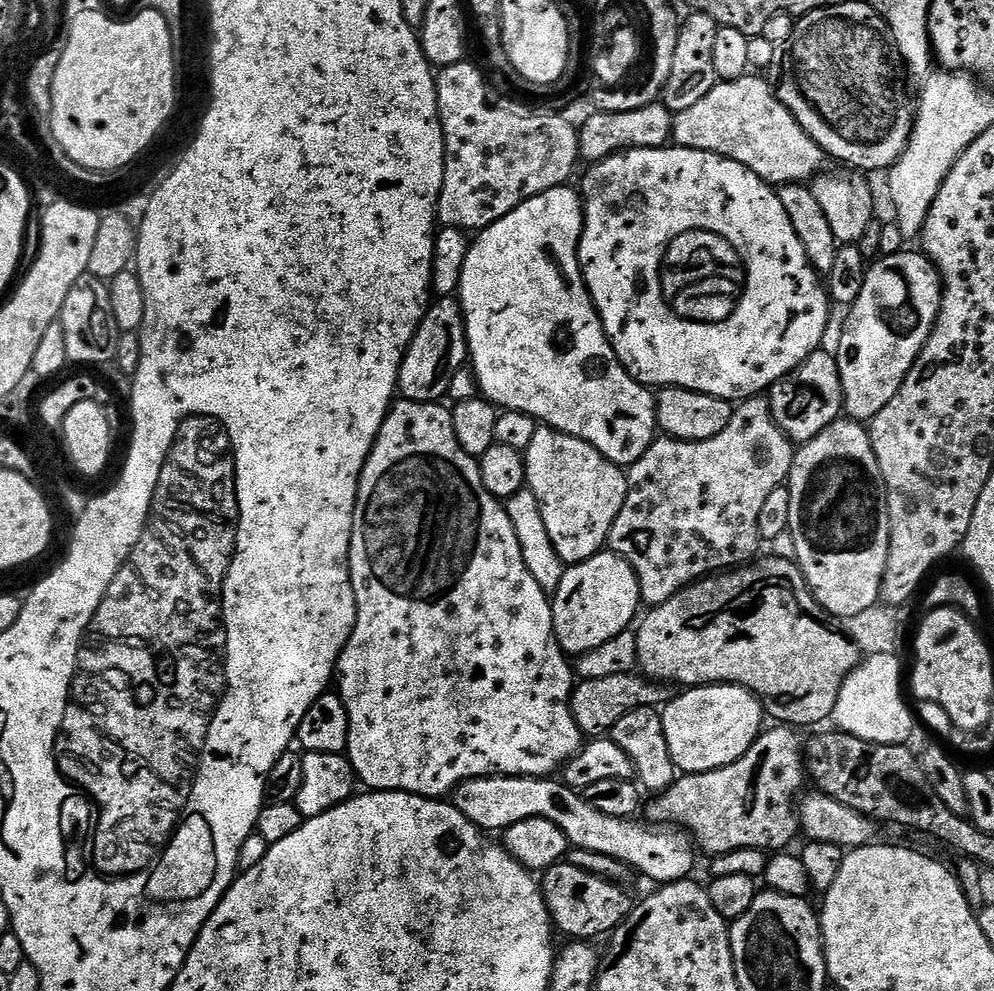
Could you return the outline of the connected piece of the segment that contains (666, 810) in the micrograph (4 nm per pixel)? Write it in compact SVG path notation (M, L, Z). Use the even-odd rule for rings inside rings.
M772 726L769 730L761 731L760 735L757 736L756 741L750 746L750 750L746 754L742 754L742 758L738 758L738 762L734 762L730 766L722 766L718 770L710 770L709 772L704 772L703 774L694 774L693 776L684 774L679 778L673 779L672 784L669 786L665 792L659 793L655 797L656 800L648 808L649 821L655 822L660 826L672 825L681 830L683 830L691 839L694 841L695 847L700 848L705 852L708 858L713 856L721 856L727 852L733 852L734 850L742 850L743 848L758 848L761 850L769 850L768 848L776 848L772 850L784 850L788 843L792 840L792 835L797 835L798 832L798 820L794 815L794 801L801 795L800 787L803 786L804 780L806 784L806 768L802 763L801 748L802 740L799 740L795 736L793 729L788 726Z

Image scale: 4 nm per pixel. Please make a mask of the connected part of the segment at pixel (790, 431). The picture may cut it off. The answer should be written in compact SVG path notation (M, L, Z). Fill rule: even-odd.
M817 350L810 353L796 368L794 378L785 378L773 384L766 400L776 427L796 446L805 444L807 440L813 440L822 430L826 430L826 426L835 424L842 416L843 396L837 378L836 358L831 351L824 351Z

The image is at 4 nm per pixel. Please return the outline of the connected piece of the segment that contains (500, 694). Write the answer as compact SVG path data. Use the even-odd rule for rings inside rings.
M397 399L388 409L388 416L382 422L364 463L356 486L356 509L352 511L352 533L348 543L348 584L352 587L352 600L356 604L356 621L350 638L340 651L334 676L334 684L340 687L338 695L348 719L346 759L355 779L359 783L361 780L368 790L408 792L412 796L429 798L447 797L462 781L479 776L548 778L555 768L556 771L561 769L578 751L578 732L566 715L566 705L574 687L574 670L567 664L569 661L565 653L554 643L549 601L545 591L524 568L507 511L495 503L484 505L480 501L481 493L473 480L477 461L458 446L452 429L451 411L442 405L440 402L419 404L416 400Z

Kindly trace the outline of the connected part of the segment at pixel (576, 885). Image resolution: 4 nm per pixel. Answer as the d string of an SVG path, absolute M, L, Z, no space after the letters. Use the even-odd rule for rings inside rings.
M567 862L553 864L543 873L542 904L557 933L565 932L568 938L588 942L591 936L611 933L622 923L634 907L631 900L617 883L585 872Z

